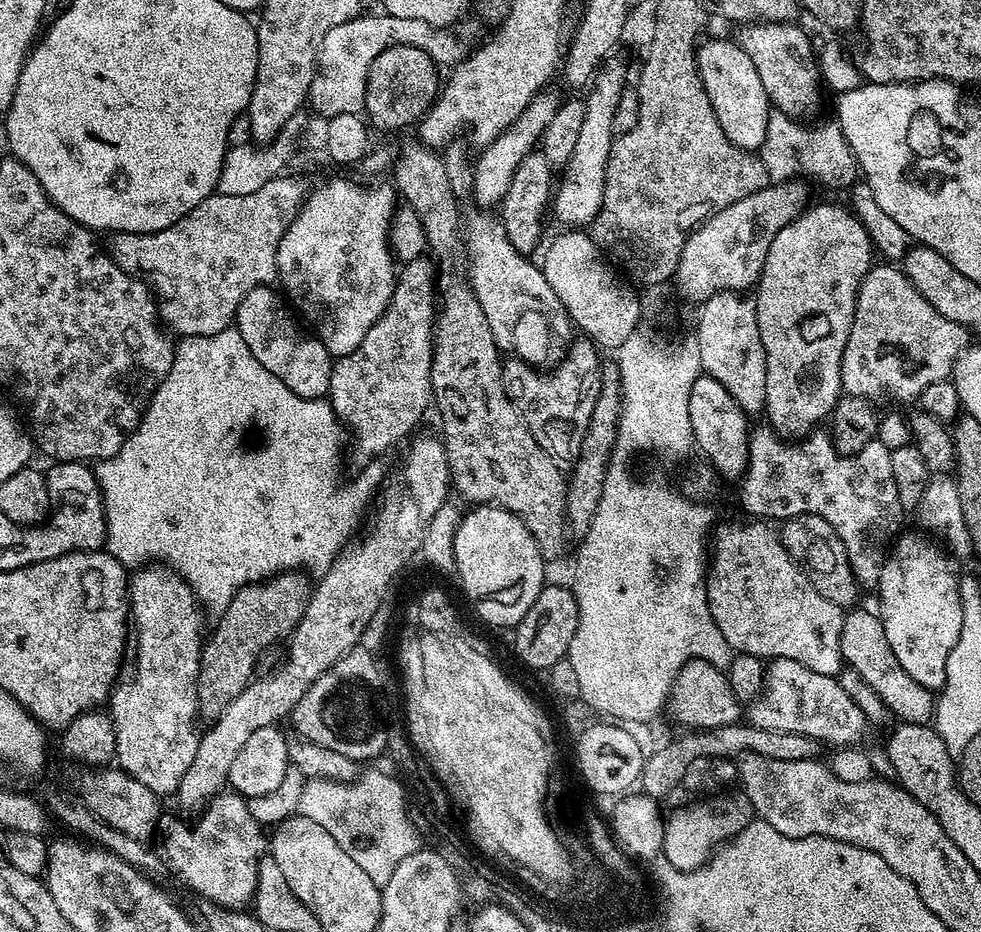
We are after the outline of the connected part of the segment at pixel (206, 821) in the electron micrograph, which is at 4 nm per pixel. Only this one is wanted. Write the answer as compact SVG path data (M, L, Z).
M227 795L212 797L193 828L174 821L164 836L162 852L171 871L173 868L198 895L204 896L200 898L209 904L240 910L251 905L256 892L256 865L266 852L266 832L250 814L245 797Z

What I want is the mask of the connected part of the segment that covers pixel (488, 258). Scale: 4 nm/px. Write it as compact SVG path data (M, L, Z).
M475 210L464 220L464 248L468 263L469 283L482 306L482 314L486 314L486 322L494 334L494 342L501 353L506 354L506 346L512 344L514 322L524 310L540 310L540 302L546 306L564 308L557 294L550 288L539 263L522 255L510 245L506 237L505 227L500 220L490 213Z

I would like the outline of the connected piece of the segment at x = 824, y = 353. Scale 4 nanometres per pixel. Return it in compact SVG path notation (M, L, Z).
M820 204L817 208L809 207L796 220L784 226L774 238L766 255L765 265L762 266L760 281L754 288L754 299L756 301L756 317L758 318L758 334L762 334L762 346L766 350L766 402L764 403L763 415L768 416L767 427L775 430L777 436L789 442L799 442L805 436L812 435L821 427L820 424L831 417L834 406L839 402L842 389L840 387L840 371L844 361L846 342L852 337L852 319L856 309L856 295L864 276L874 266L874 247L871 237L864 228L863 222L847 208L839 208L836 204Z

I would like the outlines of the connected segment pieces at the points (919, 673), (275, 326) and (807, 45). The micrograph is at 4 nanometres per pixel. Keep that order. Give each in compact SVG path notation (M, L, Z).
M916 532L901 535L884 560L878 615L886 630L886 642L902 670L924 688L940 690L946 682L946 658L950 658L962 630L962 577L956 573L957 561L943 543Z
M268 286L250 290L238 306L234 327L242 334L246 346L250 346L250 354L254 354L254 358L258 358L258 362L262 362L262 366L266 366L270 374L282 378L282 382L286 382L286 386L290 386L294 394L311 400L327 397L331 386L333 356L315 335L309 334L303 327L300 329L292 321L293 313L272 290Z
M751 23L743 27L741 36L738 36L738 43L741 48L750 55L754 68L766 89L769 103L777 110L789 117L803 118L811 115L817 108L812 105L812 68L808 66L808 56L814 52L814 45L811 44L807 34L797 23Z

